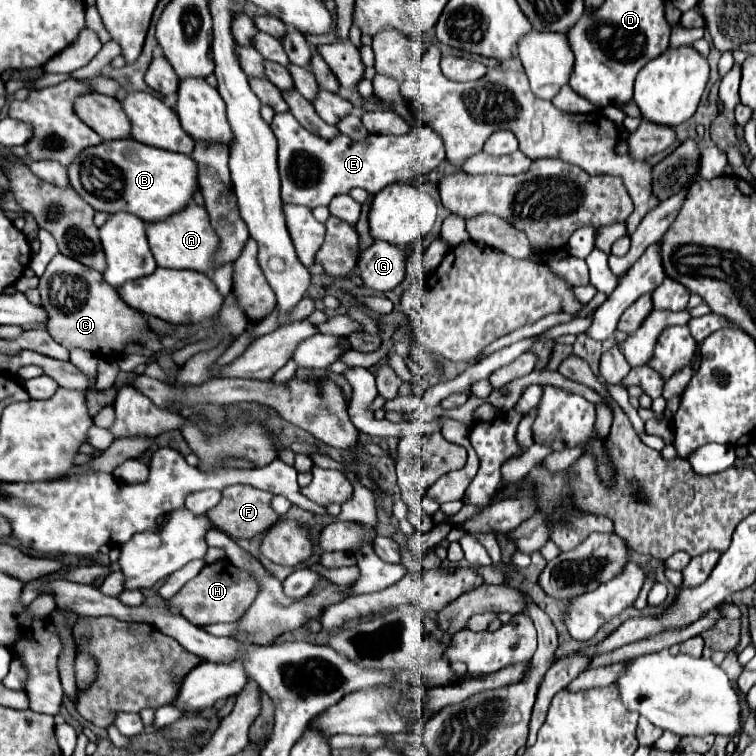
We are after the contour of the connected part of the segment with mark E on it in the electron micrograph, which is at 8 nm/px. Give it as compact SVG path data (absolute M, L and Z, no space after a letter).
M290 112L276 114L270 126L278 138L282 200L310 210L328 206L334 196L348 194L352 188L364 188L368 194L376 194L392 182L404 182L420 174L426 176L444 160L444 144L428 126L416 126L402 136L374 134L362 144L352 142L344 134L332 140L310 134Z

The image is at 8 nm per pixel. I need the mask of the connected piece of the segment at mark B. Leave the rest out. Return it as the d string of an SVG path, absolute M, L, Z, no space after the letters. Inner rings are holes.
M132 138L110 140L90 146L68 168L72 188L94 208L106 214L130 212L144 222L160 222L184 210L198 190L196 162L186 154L176 154L144 146Z

